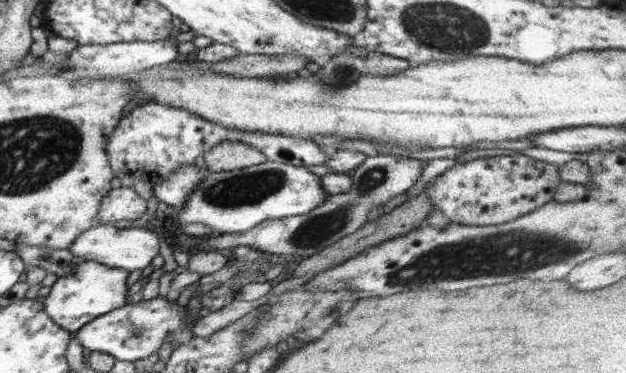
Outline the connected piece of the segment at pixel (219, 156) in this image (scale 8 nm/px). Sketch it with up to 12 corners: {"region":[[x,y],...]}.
{"region":[[222,141],[203,154],[211,172],[269,160],[240,141]]}

